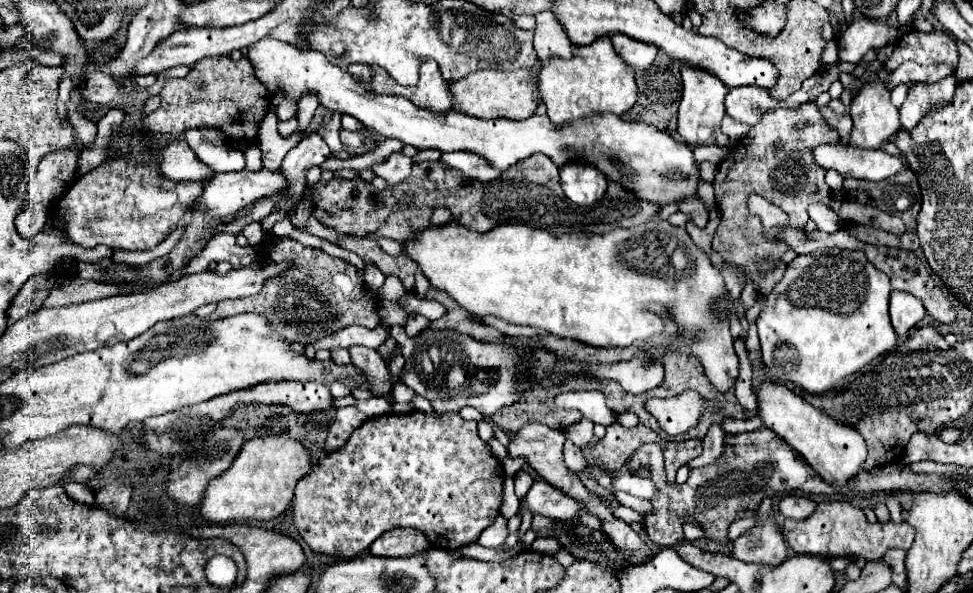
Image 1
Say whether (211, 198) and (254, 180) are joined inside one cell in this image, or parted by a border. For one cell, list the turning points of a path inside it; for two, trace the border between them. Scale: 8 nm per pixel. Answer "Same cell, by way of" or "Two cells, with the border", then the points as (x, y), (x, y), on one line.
Same cell, by way of (242, 181), (252, 177)

